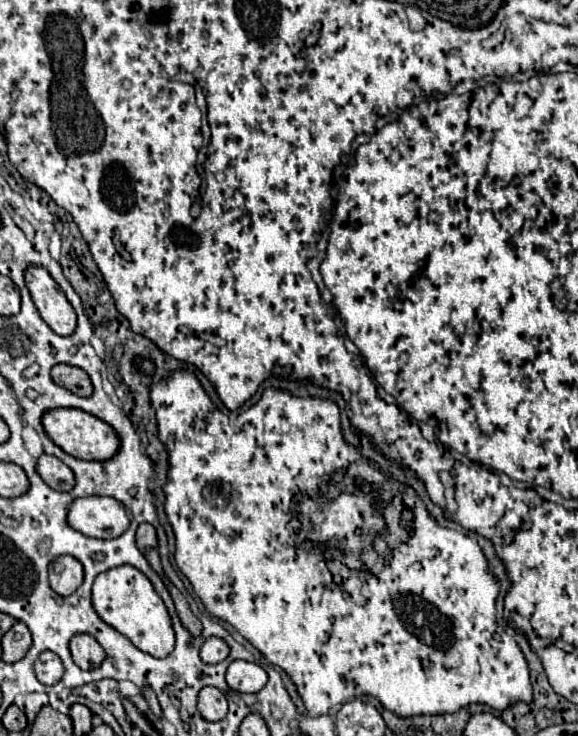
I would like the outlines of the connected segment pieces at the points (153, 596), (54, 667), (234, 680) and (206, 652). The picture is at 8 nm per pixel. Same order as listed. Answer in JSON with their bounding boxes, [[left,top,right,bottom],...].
[[92,565,174,657],[34,651,64,685],[226,661,268,693],[200,637,230,663]]

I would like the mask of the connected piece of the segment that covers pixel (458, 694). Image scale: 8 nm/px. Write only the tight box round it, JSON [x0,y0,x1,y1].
[150,371,532,717]

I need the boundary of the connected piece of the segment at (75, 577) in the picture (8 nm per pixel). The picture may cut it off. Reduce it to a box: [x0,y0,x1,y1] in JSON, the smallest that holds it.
[50,555,84,597]

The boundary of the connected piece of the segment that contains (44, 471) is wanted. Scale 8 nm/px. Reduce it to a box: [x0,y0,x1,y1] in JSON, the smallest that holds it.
[38,455,76,493]

